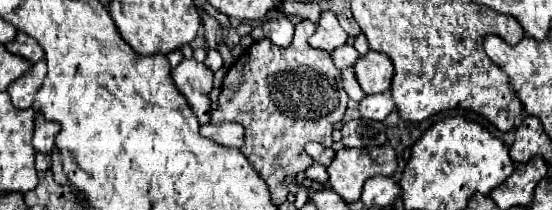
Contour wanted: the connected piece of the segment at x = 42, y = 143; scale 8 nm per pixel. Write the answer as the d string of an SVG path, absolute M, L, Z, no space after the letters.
M40 112L36 114L36 130L34 130L34 148L42 154L50 154L54 148L54 138L60 132L60 124L58 122L50 122L46 120Z

